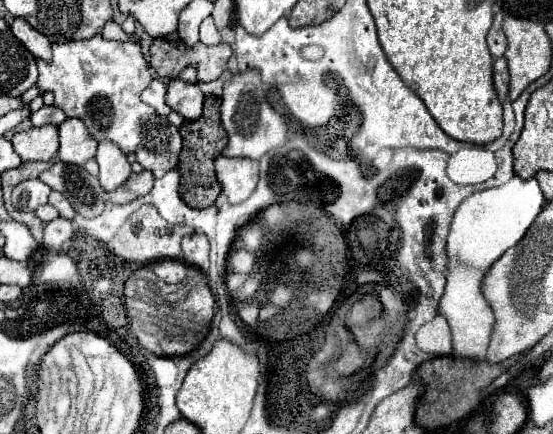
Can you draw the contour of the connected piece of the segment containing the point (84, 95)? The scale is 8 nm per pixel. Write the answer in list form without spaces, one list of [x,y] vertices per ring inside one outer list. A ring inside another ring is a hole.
[[[101,35],[83,41],[53,43],[53,59],[49,63],[37,59],[37,69],[39,91],[53,93],[53,105],[63,109],[67,117],[81,119],[97,141],[109,139],[123,153],[137,149],[141,125],[155,115],[155,109],[141,101],[141,93],[153,77],[137,43],[107,41]]]

